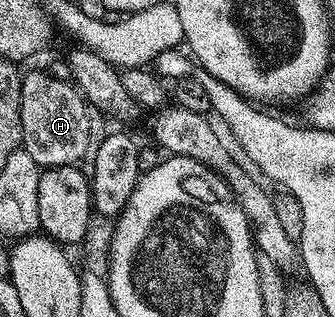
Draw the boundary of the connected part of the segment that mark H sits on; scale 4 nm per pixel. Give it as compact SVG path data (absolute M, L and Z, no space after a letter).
M31 71L22 76L22 148L41 169L80 164L93 143L89 106L72 82L47 73Z

